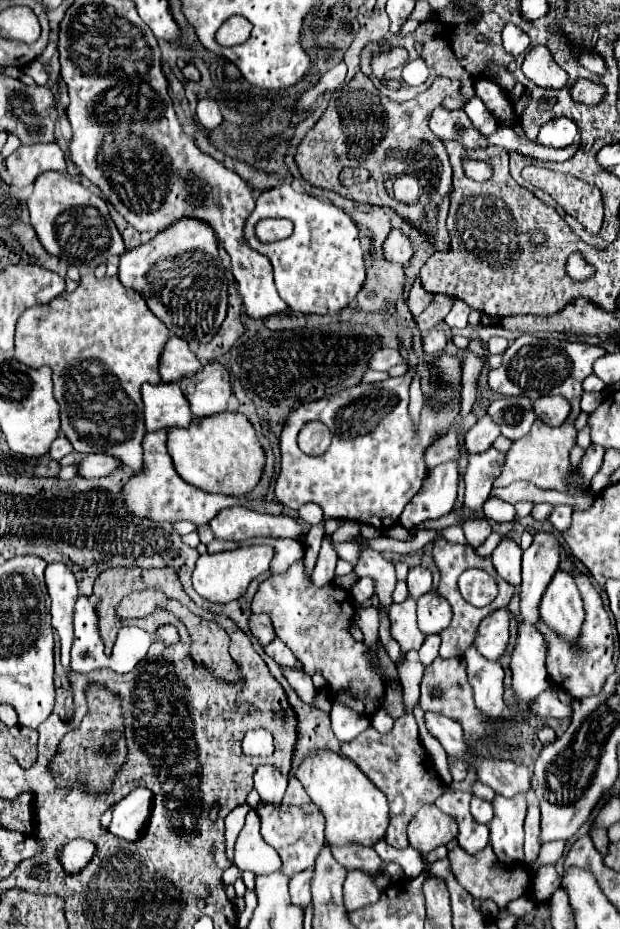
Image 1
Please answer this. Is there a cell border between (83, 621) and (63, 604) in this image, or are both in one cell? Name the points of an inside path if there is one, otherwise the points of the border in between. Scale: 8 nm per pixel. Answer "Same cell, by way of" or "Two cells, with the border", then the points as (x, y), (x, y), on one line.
Two cells, with the border (67, 668), (70, 664), (70, 651), (74, 640), (74, 609), (76, 601), (78, 600), (79, 596)

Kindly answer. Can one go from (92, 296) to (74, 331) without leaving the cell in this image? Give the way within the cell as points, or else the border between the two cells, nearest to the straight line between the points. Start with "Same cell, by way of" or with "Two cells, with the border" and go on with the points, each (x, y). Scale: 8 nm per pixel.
Same cell, by way of (84, 314)

